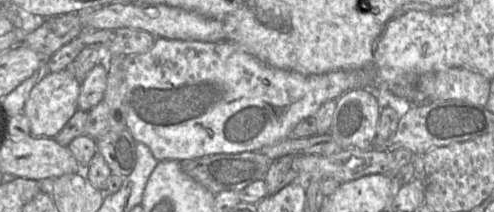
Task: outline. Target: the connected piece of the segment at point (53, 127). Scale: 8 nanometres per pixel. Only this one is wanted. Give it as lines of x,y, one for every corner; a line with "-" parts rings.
66,70
50,72
31,90
25,103
23,114
30,123
30,134
38,138
55,138
68,120
78,110
81,80

